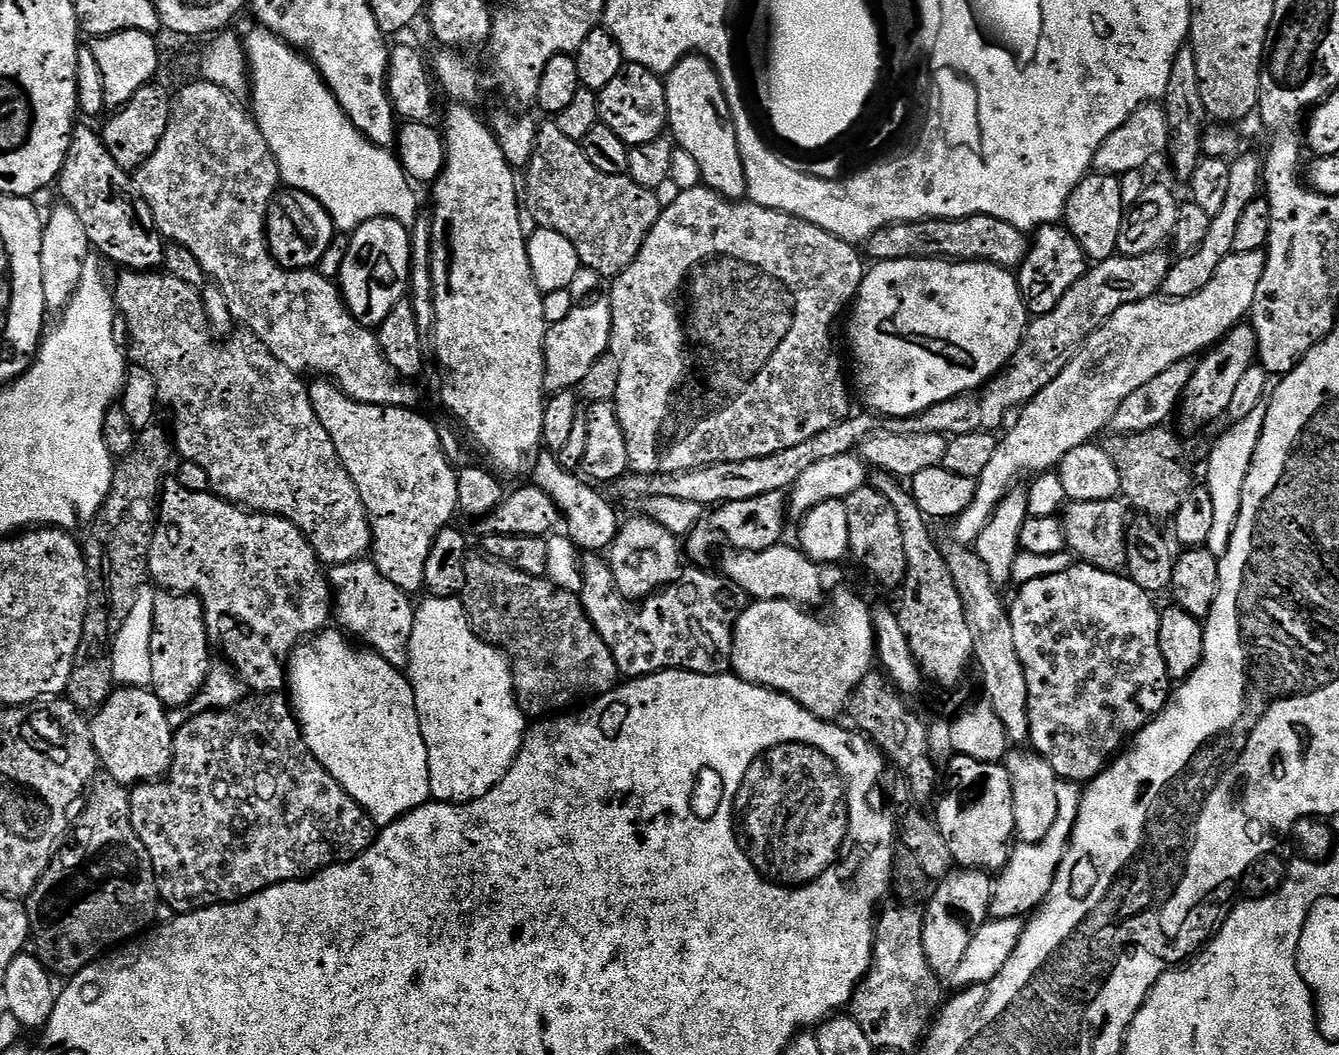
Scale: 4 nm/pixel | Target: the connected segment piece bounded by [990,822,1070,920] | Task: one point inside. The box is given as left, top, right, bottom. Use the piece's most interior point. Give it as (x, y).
(1021, 886)

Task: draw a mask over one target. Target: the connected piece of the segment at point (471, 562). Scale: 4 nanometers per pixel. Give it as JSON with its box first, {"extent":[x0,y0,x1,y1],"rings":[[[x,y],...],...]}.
{"extent":[462,554,618,718],"rings":[[[483,554],[469,555],[464,569],[466,578],[462,599],[468,620],[477,636],[487,644],[495,644],[508,657],[512,666],[512,684],[516,687],[516,700],[525,717],[548,718],[553,714],[564,714],[617,687],[618,673],[614,658],[586,608],[584,612],[580,605],[581,597],[577,593],[565,592],[545,577],[531,576],[512,564]]]}

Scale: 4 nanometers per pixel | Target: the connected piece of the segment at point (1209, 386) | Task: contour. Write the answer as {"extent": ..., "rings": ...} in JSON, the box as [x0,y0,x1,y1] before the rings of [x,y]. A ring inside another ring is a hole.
{"extent":[1182,322,1257,428],"rings":[[[1241,322],[1231,328],[1227,336],[1195,365],[1193,376],[1188,385],[1184,387],[1182,397],[1182,412],[1184,408],[1186,427],[1200,428],[1203,424],[1208,424],[1211,420],[1218,419],[1220,415],[1223,417],[1227,413],[1238,382],[1245,377],[1246,370],[1250,370],[1252,365],[1257,363],[1257,350],[1256,331],[1252,329],[1251,323]]]}

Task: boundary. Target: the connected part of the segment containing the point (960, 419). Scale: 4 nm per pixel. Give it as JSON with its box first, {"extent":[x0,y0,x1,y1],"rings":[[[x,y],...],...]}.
{"extent":[886,250,1174,438],"rings":[[[1161,250],[1141,256],[1117,254],[1111,256],[1109,260],[1099,261],[1095,266],[1089,267],[1086,275],[1078,282],[1074,282],[1074,286],[1070,286],[1070,290],[1066,290],[1066,294],[1058,302],[1056,308],[1051,308],[1046,315],[1035,317],[1029,323],[1028,331],[1024,334],[1024,340],[1018,346],[1016,353],[1012,355],[1006,371],[1003,374],[993,376],[987,384],[983,385],[982,391],[979,393],[979,396],[981,395],[980,401],[977,402],[976,408],[972,408],[973,397],[971,395],[957,396],[954,400],[938,402],[934,406],[930,406],[925,412],[909,415],[909,420],[892,420],[889,424],[886,424],[887,431],[894,434],[943,434],[951,438],[971,432],[992,432],[996,430],[996,427],[1003,422],[1004,415],[1007,412],[1013,411],[1012,413],[1015,413],[1024,405],[1030,403],[1042,390],[1046,390],[1046,386],[1050,386],[1050,382],[1054,382],[1058,378],[1058,374],[1062,374],[1065,366],[1072,361],[1077,348],[1088,339],[1090,334],[1098,331],[1100,325],[1105,320],[1109,320],[1119,308],[1139,300],[1153,299],[1161,291],[1163,280],[1172,268],[1174,261],[1173,257],[1168,257],[1166,253],[1167,251]]]}

